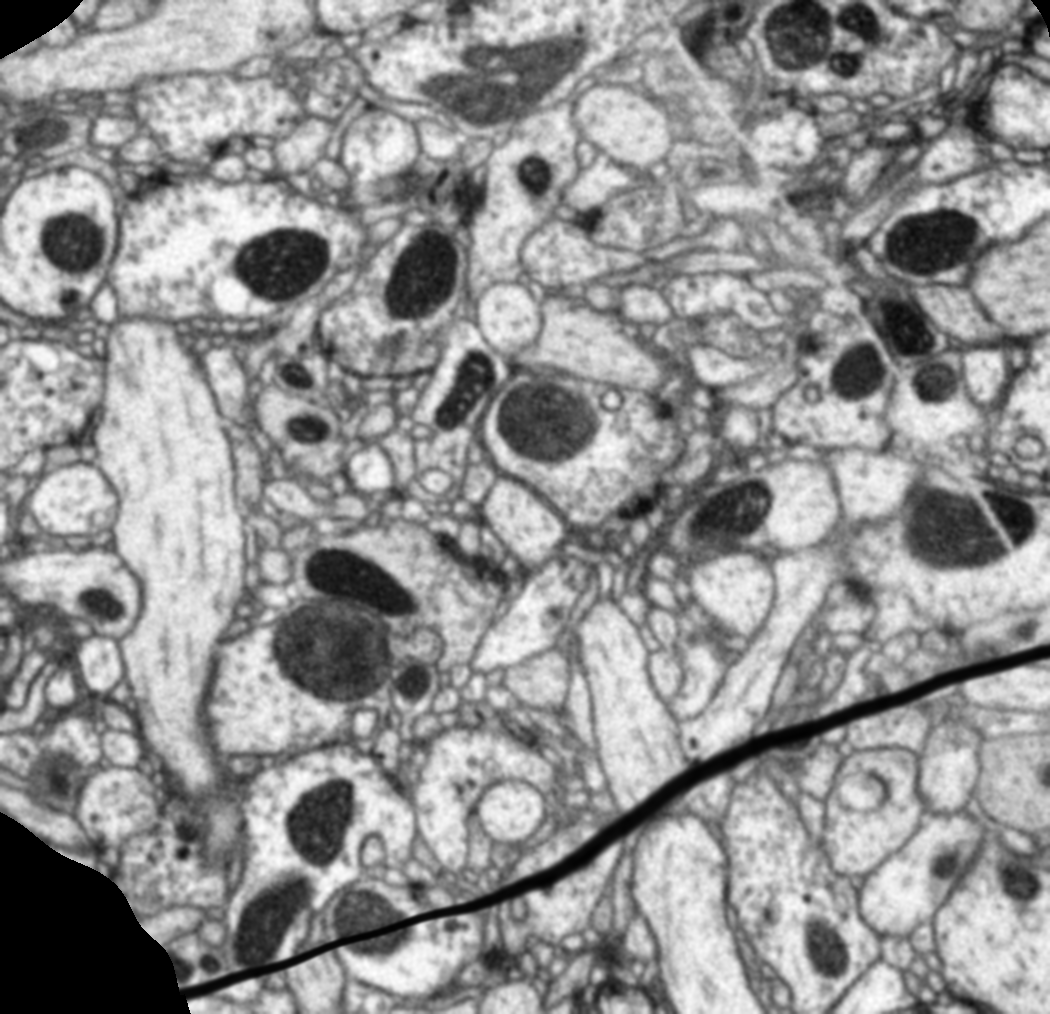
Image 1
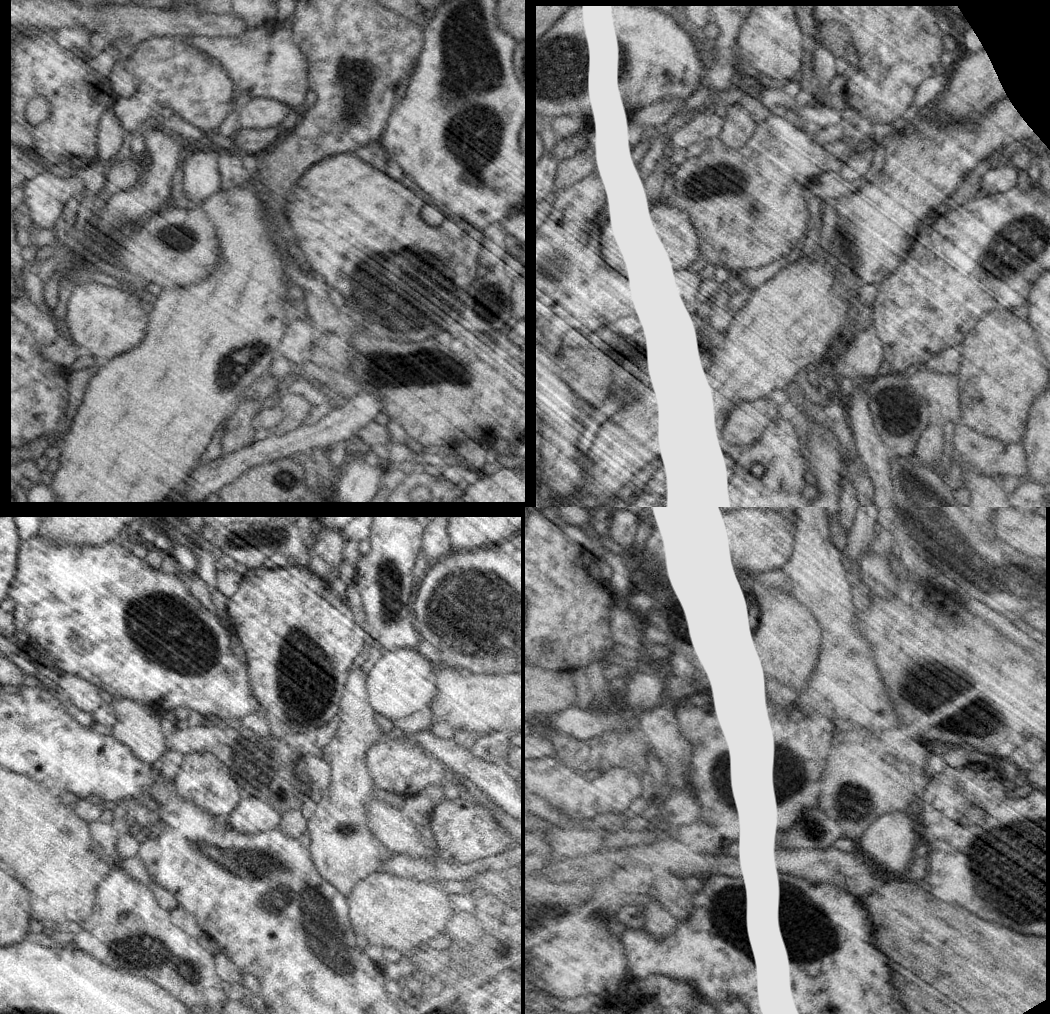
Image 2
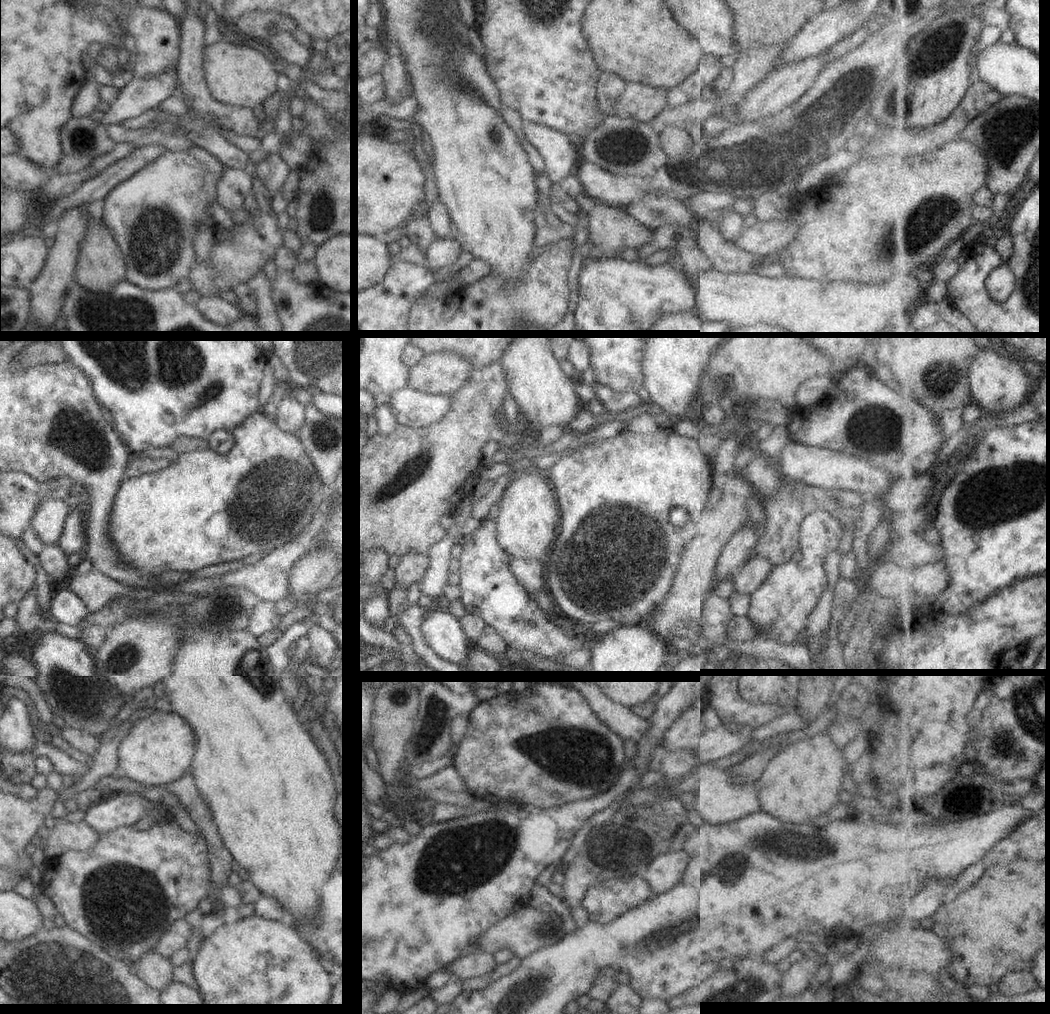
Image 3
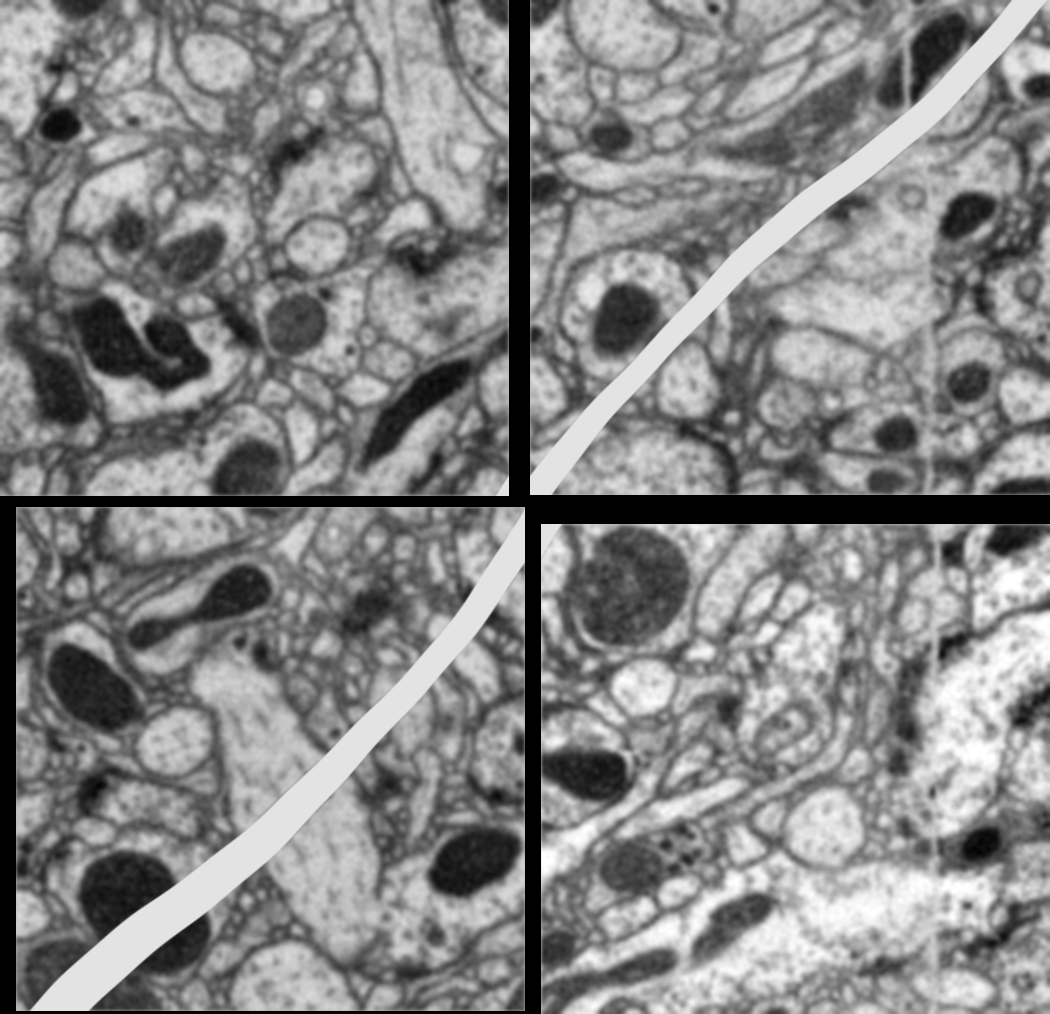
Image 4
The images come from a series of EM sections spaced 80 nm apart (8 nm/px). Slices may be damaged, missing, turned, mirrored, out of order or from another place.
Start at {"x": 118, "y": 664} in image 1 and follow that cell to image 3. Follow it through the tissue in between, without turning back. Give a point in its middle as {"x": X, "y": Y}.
{"x": 66, "y": 608}

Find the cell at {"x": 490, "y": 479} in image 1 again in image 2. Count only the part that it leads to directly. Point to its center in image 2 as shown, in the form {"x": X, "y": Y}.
{"x": 434, "y": 545}

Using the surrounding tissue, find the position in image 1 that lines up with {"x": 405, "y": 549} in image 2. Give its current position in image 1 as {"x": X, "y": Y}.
{"x": 456, "y": 446}

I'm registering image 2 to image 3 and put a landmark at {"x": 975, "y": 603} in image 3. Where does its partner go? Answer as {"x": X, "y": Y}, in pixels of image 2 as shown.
{"x": 651, "y": 953}

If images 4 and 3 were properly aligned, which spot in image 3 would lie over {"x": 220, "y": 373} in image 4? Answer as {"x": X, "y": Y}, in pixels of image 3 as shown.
{"x": 239, "y": 398}

